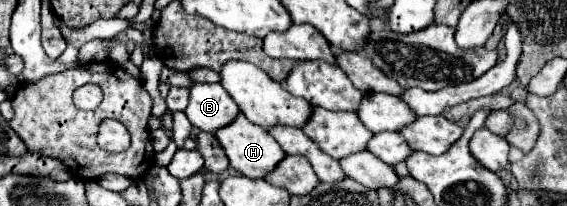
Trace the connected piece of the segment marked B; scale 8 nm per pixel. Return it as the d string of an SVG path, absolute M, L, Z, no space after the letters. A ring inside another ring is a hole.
M219 82L213 84L191 84L189 86L189 106L185 110L189 122L205 132L215 132L227 122L239 114L239 106L235 100L219 86Z

